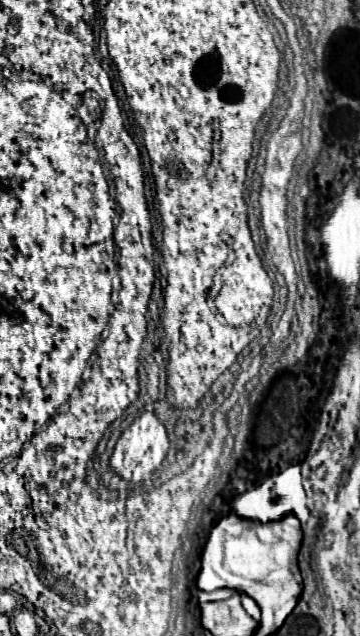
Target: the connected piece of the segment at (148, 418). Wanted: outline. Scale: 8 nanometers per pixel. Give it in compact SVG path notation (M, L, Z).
M145 412L117 440L113 456L111 456L111 468L125 480L143 482L161 466L163 458L167 456L167 450L169 450L169 440L165 434L165 426L157 420L155 414Z

